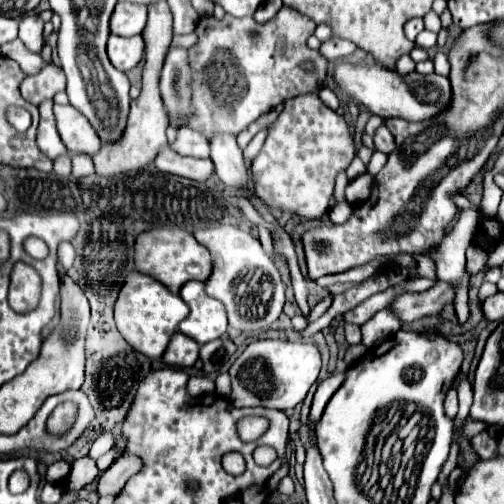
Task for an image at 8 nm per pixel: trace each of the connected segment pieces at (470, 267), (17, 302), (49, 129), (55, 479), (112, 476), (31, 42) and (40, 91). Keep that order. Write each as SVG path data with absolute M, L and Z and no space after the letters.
M470 246L468 252L466 252L466 258L468 258L466 270L468 270L470 276L474 276L474 274L478 274L478 272L484 268L488 254L486 254L486 250L482 250L480 246Z
M18 262L12 272L12 284L10 284L10 306L16 312L32 310L38 304L40 298L40 278L30 268Z
M44 100L40 106L40 126L38 126L38 148L50 158L58 158L60 154L66 154L66 146L62 144L54 114L52 114L52 100Z
M58 460L58 462L54 462L54 464L48 466L46 480L52 482L52 484L58 484L58 482L62 482L68 476L68 472L70 472L70 464L64 462L64 460Z
M122 454L98 480L98 492L104 494L118 494L128 478L136 472L140 472L142 460L136 458L136 454Z
M24 16L24 18L20 20L18 38L24 42L24 46L26 46L30 52L36 52L36 54L42 52L42 46L44 46L42 28L44 28L44 22L42 22L38 16Z
M48 64L40 74L24 78L20 84L20 92L26 102L38 106L44 98L52 98L58 90L64 90L64 86L66 86L66 78L62 68Z

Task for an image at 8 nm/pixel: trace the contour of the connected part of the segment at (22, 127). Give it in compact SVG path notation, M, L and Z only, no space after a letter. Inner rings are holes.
M10 106L6 110L6 118L10 122L10 126L14 126L18 132L26 132L30 126L30 114L24 108L18 106Z

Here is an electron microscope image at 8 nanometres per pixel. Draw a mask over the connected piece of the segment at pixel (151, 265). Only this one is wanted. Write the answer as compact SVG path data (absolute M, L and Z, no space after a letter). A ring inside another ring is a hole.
M178 226L176 228L152 228L148 232L142 232L136 240L134 264L136 264L138 272L144 272L144 274L156 278L172 294L178 294L182 284L186 284L188 280L204 282L208 278L208 274L212 272L212 260L210 260L208 250L204 246L200 246L188 230L182 230Z

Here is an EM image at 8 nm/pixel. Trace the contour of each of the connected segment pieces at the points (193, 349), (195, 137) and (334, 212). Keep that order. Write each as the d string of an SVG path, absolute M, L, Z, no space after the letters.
M176 332L170 338L170 344L168 344L162 360L168 366L188 368L188 366L194 366L194 362L198 360L198 350L200 350L200 346L192 338L184 336L182 332Z
M180 128L178 138L170 148L182 156L210 158L210 142L204 138L204 134L190 130L190 128Z
M344 200L344 202L336 202L336 204L330 208L330 212L328 212L328 218L330 218L332 224L342 224L342 222L346 222L350 216L352 216L352 204L348 204L346 200Z

